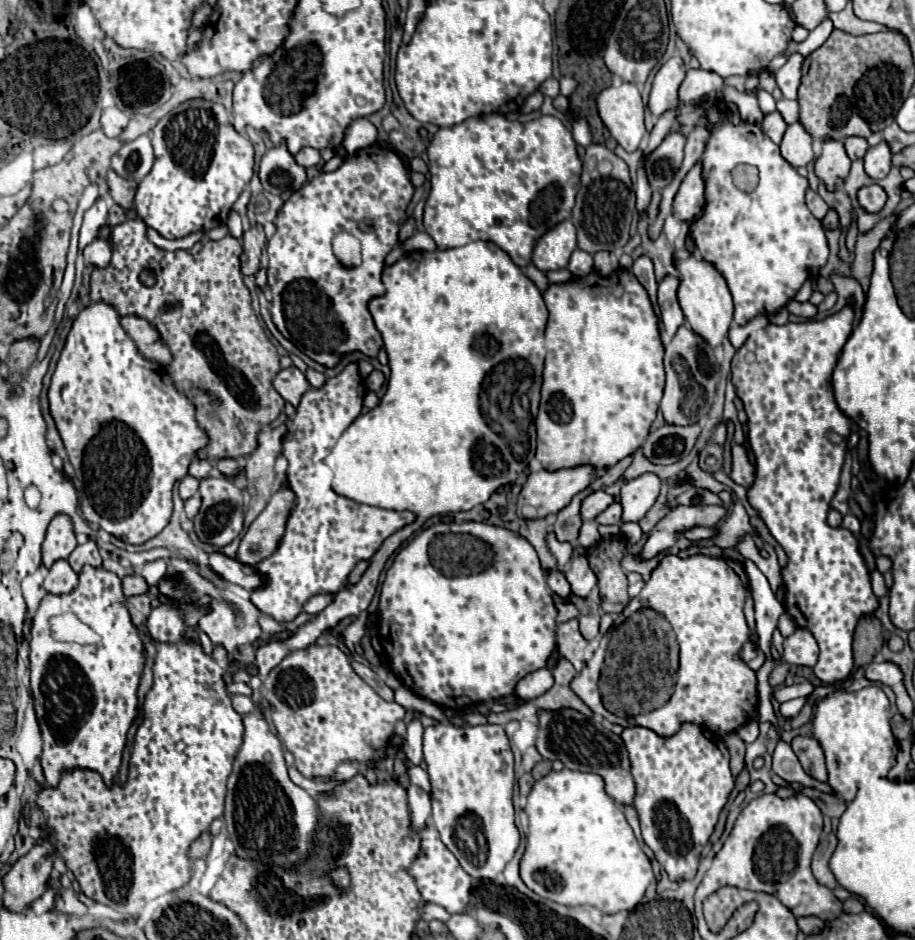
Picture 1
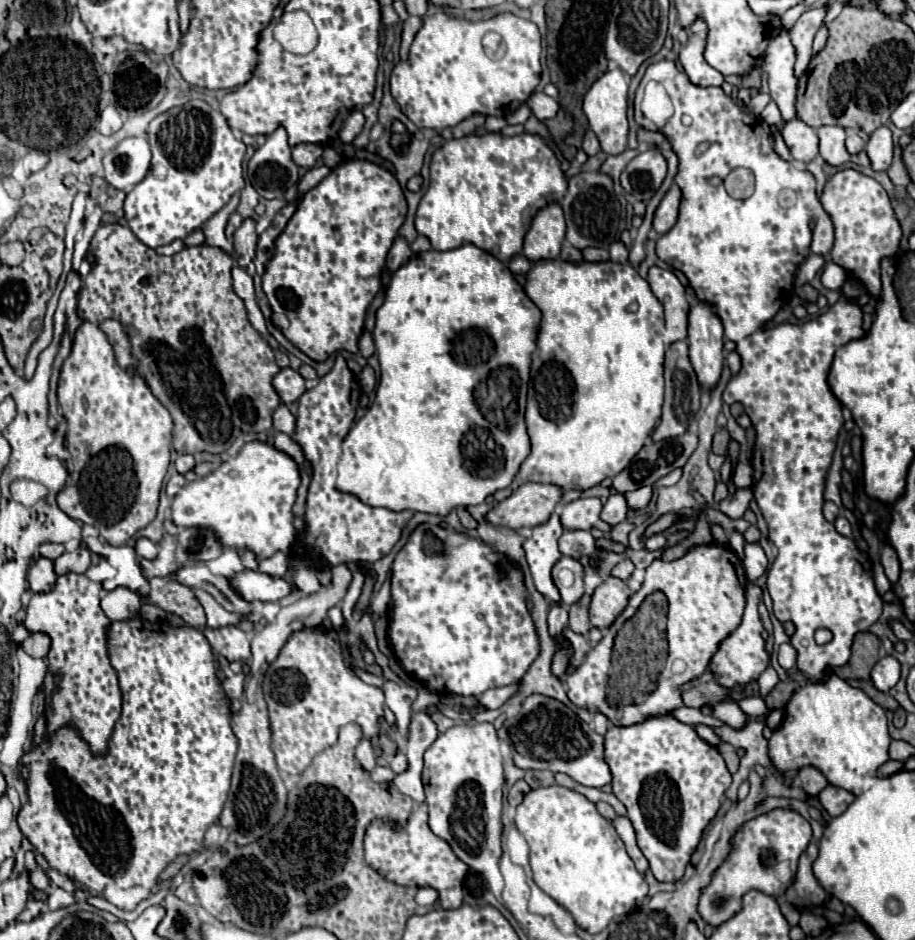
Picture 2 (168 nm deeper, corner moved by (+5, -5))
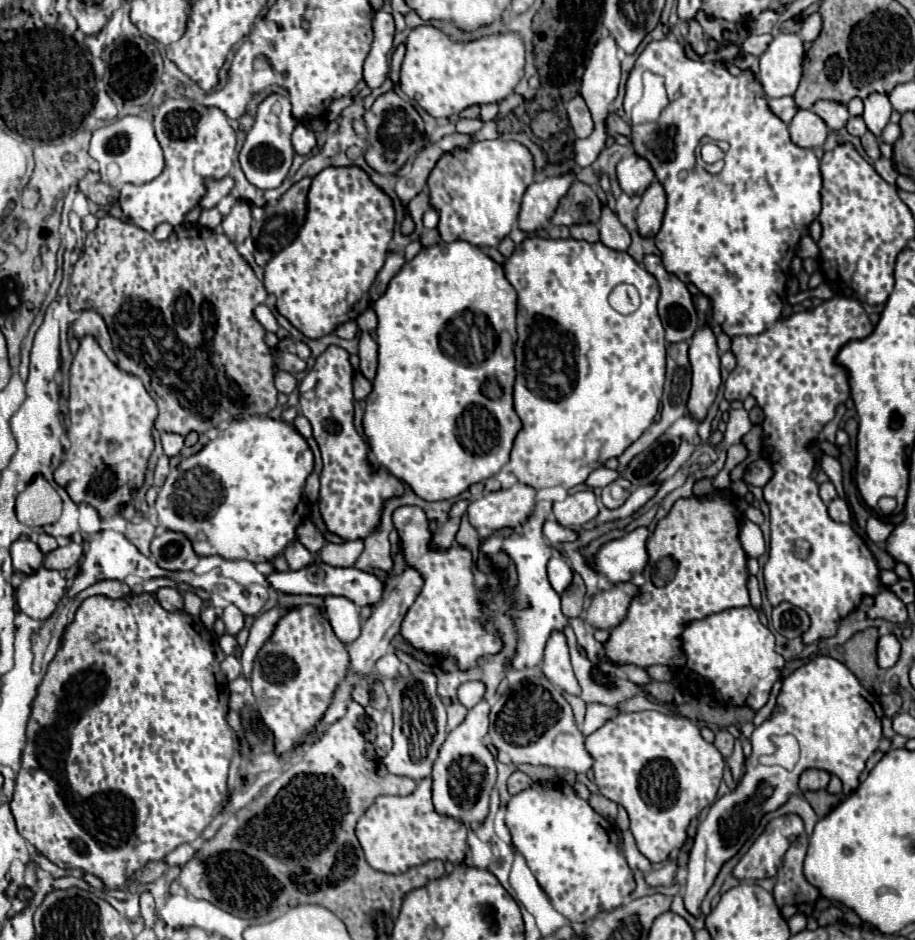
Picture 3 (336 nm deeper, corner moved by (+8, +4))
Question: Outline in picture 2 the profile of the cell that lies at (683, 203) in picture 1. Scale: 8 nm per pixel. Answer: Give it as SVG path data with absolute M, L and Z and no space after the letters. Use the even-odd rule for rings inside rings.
M671 185L671 189L661 199L655 211L655 219L653 219L653 229L659 235L667 233L675 225L677 215L679 215L679 201L681 201L681 189L677 185Z

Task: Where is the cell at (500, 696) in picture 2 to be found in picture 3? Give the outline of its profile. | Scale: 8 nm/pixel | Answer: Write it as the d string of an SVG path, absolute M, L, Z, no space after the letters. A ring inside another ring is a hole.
M476 680L476 682L466 682L466 684L462 684L460 690L458 690L458 700L460 700L460 704L464 704L466 708L472 708L472 706L476 706L476 704L484 698L484 694L486 694L486 684L484 684L484 682L480 682L480 680Z

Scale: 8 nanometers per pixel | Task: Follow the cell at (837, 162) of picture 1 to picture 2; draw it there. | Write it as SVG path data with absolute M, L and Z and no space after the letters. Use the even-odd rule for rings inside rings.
M819 127L819 153L823 155L823 159L831 165L843 165L847 161L859 161L863 157L855 155L851 157L845 149L845 129L843 127Z

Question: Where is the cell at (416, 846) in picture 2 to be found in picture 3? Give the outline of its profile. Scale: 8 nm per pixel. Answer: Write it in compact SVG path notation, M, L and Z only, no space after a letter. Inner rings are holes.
M424 778L410 796L380 796L362 814L356 826L356 836L362 844L366 862L374 870L386 874L404 874L408 868L422 866L430 860L442 860L454 866L464 864L468 850L468 828L460 826L460 822L452 822L452 818L440 818L440 814L432 810L430 790L432 782L430 778Z

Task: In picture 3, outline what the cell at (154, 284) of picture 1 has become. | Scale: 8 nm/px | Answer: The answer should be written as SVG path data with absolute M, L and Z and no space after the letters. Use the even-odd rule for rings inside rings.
M114 216L100 218L98 226L92 232L88 232L88 236L84 240L84 252L82 252L80 260L74 264L70 290L72 290L70 308L72 310L94 308L106 320L110 336L112 336L112 344L114 344L114 350L118 356L118 366L124 372L138 376L144 382L146 390L152 394L152 398L158 402L158 418L156 418L156 430L158 432L174 432L180 436L188 436L190 432L202 434L202 432L218 428L220 424L230 422L234 418L266 416L276 406L278 390L274 386L274 374L276 374L274 350L266 344L266 340L264 340L266 330L262 328L262 324L252 314L254 308L266 300L266 288L256 278L256 274L246 264L246 260L238 254L236 246L224 234L216 234L214 230L208 230L200 224L194 224L188 230L182 226L176 226L174 232L164 242L156 242L152 234L130 224L126 218L114 218Z

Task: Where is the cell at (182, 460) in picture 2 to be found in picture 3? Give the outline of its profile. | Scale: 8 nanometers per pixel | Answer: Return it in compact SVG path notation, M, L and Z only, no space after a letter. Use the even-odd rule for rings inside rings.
M162 434L162 446L168 458L178 456L180 450L184 448L184 438L180 434Z

